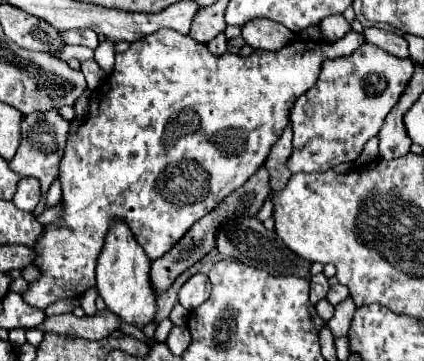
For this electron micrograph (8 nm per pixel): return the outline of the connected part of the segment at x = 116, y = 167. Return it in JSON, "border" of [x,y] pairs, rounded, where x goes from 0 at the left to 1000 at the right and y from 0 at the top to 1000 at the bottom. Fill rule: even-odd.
{"border":[[[377,80],[358,97],[344,97],[340,108],[330,114],[316,114],[307,125],[302,141],[292,147],[278,147],[274,152],[274,186],[269,197],[259,202],[259,213],[217,252],[212,269],[212,319],[208,330],[184,352],[184,363],[175,374],[160,374],[156,385],[156,418],[151,418],[151,435],[146,435],[146,457],[142,457],[142,507],[146,507],[146,568],[151,568],[151,596],[142,612],[132,618],[118,618],[104,629],[104,651],[94,651],[94,662],[85,668],[85,740],[94,745],[94,767],[75,784],[66,784],[66,801],[52,812],[52,828],[57,839],[75,845],[75,850],[90,850],[90,856],[108,856],[113,845],[142,834],[142,828],[170,828],[170,823],[189,823],[198,817],[198,806],[208,801],[222,801],[226,795],[226,717],[241,695],[241,679],[245,679],[245,662],[255,651],[255,634],[264,623],[264,612],[288,612],[297,618],[307,634],[311,634],[311,651],[316,662],[335,679],[335,690],[344,695],[344,706],[363,723],[373,717],[377,706],[396,701],[425,657],[439,651],[439,640],[467,612],[476,607],[481,596],[491,596],[524,551],[533,551],[552,524],[571,518],[585,490],[599,485],[599,474],[623,452],[623,440],[632,435],[632,418],[642,413],[642,402],[651,396],[651,385],[660,385],[670,352],[684,341],[679,319],[684,319],[684,302],[689,291],[698,285],[698,274],[726,252],[736,235],[745,235],[745,213],[755,208],[755,186],[769,163],[792,163],[792,158],[816,158],[825,152],[830,141],[840,141],[849,125],[858,119],[858,102],[840,86],[821,86],[807,108],[797,114],[783,114],[783,119],[769,119],[769,114],[693,114],[689,125],[679,130],[665,130],[660,141],[618,141],[618,136],[604,136],[594,152],[585,158],[561,158],[552,147],[528,147],[524,158],[505,158],[491,130],[481,119],[467,119],[458,114],[448,97],[425,97],[406,80]],[[387,391],[406,391],[406,402],[387,402]]]}

